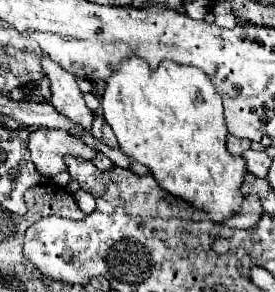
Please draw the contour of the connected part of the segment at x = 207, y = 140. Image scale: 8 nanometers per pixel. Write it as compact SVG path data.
M142 58L124 60L118 72L106 82L102 98L104 120L112 126L120 150L150 170L160 188L168 194L188 202L190 206L204 210L212 222L224 222L242 212L244 194L240 192L246 162L242 156L234 156L226 150L226 124L222 116L222 100L206 74L194 66L178 65L171 61L150 70Z

